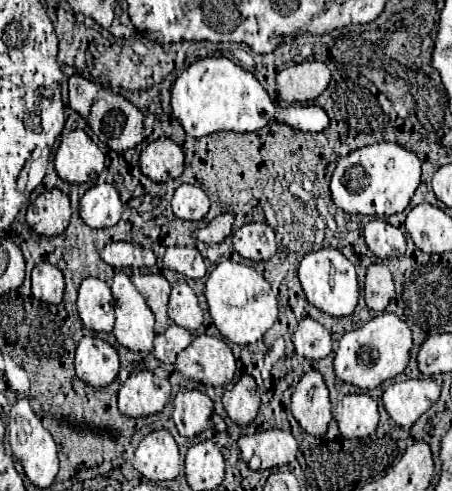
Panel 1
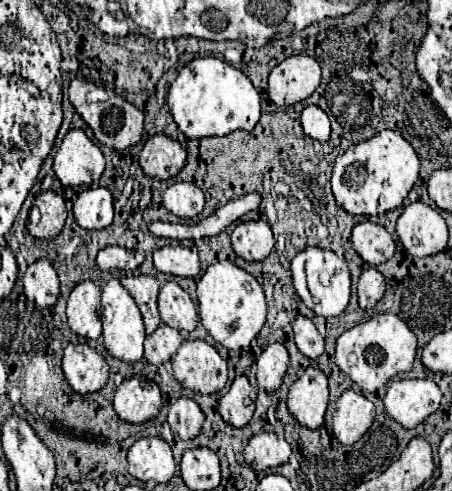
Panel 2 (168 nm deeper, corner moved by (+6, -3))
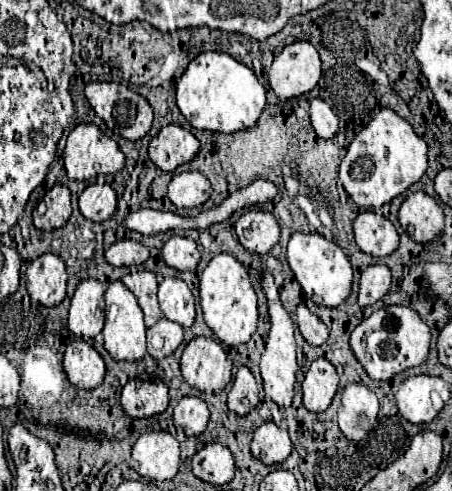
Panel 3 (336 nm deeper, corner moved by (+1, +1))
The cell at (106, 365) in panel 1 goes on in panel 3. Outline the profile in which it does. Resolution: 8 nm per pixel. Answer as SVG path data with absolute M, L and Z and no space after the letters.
M69 342L63 358L63 368L71 384L77 388L97 388L105 378L105 360L85 342Z

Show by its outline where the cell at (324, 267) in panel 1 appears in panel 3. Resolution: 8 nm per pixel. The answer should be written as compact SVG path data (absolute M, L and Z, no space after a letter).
M293 234L287 244L287 262L301 284L305 296L321 306L337 308L351 294L353 270L343 250L321 234Z

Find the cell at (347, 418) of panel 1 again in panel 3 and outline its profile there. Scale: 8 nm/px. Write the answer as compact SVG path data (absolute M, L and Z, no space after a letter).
M349 384L343 390L339 406L339 428L349 440L363 440L375 426L379 400L373 390L363 384Z

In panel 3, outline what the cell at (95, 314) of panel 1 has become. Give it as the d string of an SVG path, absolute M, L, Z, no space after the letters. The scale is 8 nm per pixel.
M99 280L79 282L69 306L69 330L77 338L95 338L105 322L105 286Z

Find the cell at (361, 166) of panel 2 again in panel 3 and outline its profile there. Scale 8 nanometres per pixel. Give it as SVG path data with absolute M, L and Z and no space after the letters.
M381 108L381 112L349 144L339 168L339 182L357 206L377 210L421 180L425 170L427 142L419 138L411 124L397 116L391 108Z

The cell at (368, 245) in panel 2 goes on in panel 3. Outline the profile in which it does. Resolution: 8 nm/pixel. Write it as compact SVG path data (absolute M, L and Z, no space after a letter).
M363 212L353 222L355 230L355 242L357 246L375 258L389 256L399 246L399 234L397 228L377 212Z

